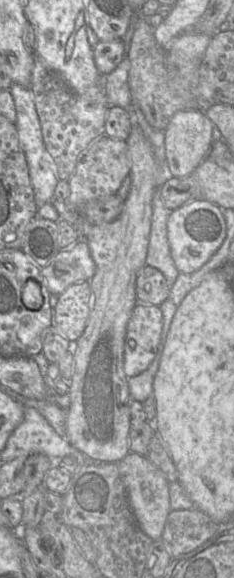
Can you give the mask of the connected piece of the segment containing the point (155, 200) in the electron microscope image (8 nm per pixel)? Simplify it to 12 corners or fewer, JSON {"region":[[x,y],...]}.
{"region":[[160,188],[152,198],[146,264],[165,276],[178,274],[167,237],[170,214]]}

